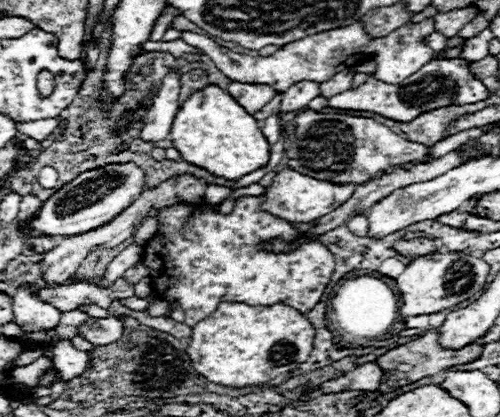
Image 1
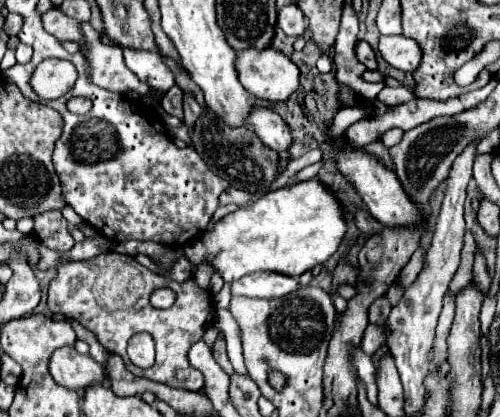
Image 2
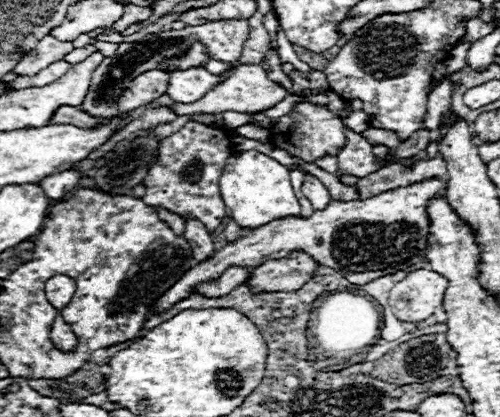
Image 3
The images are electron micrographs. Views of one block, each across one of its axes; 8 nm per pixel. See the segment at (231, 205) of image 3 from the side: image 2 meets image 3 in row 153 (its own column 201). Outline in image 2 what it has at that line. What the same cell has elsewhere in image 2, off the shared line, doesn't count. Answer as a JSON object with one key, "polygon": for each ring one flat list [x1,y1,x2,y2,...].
{"polygon":[[318,178,304,180,304,182,294,182,290,186,278,188,274,192,264,194,258,202,252,206,238,208,236,212,226,214,220,222,214,224,214,230,204,234,202,238,196,238,184,246,184,254,188,260,198,266,202,260,208,260,216,272,226,282,234,282,246,274,258,272,258,270,270,270,270,272,280,272,298,278,302,272,324,264,340,246,340,242,346,236,346,216,344,208,340,206,340,198,336,192,320,182]]}

